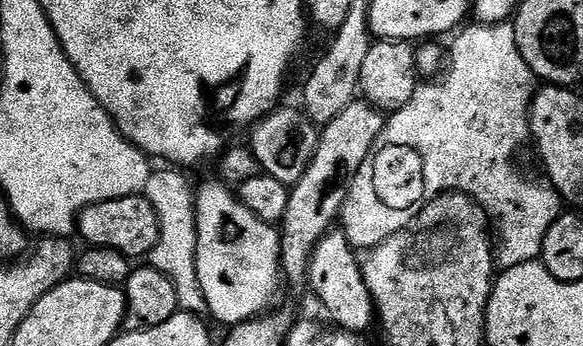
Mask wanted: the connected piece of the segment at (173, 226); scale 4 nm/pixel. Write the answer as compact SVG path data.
M167 170L171 172L152 171L149 182L142 190L142 195L153 206L153 210L159 219L159 237L149 257L150 267L161 270L169 282L173 282L173 290L177 290L177 302L180 309L192 314L203 314L207 312L207 303L201 294L201 282L197 278L197 224L195 222L195 193L196 189L182 176L182 171Z

